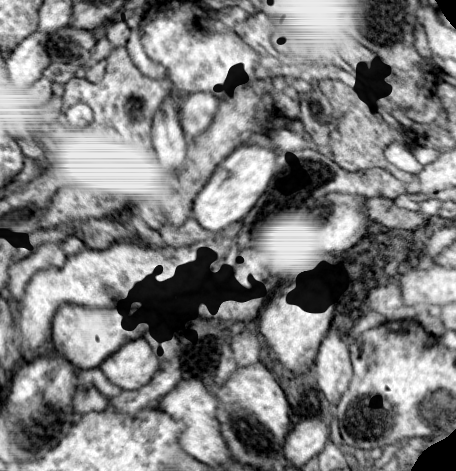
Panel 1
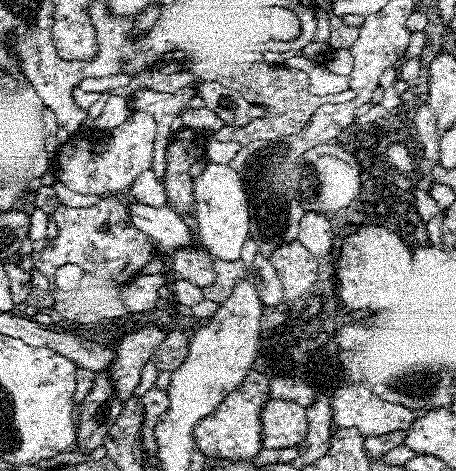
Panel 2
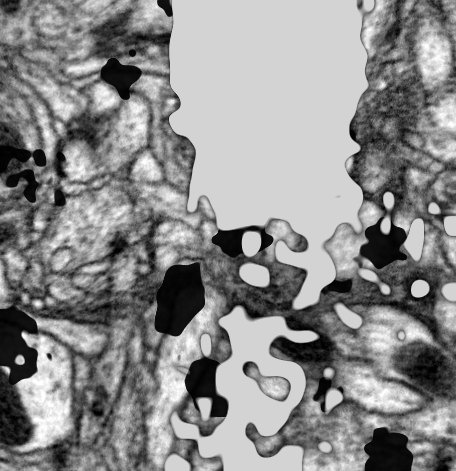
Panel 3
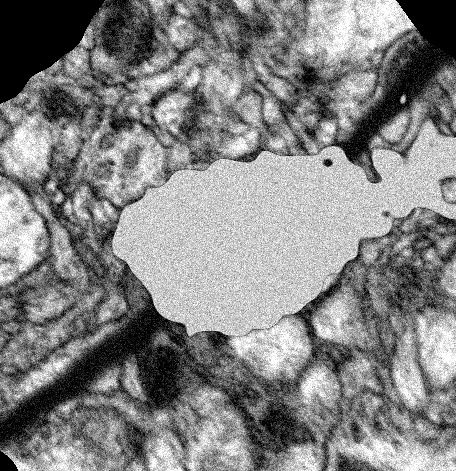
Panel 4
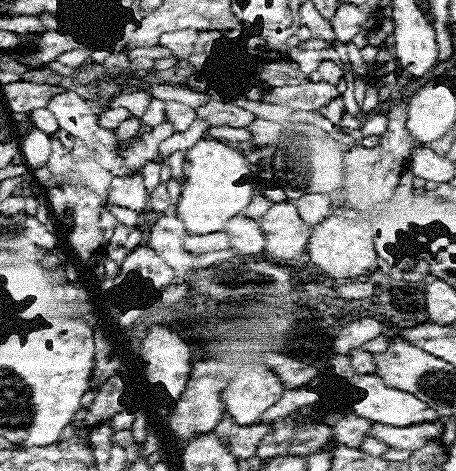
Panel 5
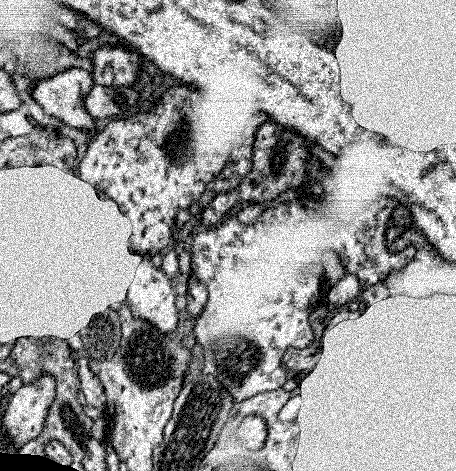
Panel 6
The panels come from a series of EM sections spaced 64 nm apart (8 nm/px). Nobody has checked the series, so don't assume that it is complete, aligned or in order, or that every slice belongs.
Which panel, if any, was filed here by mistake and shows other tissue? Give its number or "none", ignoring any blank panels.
6

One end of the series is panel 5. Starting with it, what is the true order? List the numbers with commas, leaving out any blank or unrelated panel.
5, 4, 3, 2, 1

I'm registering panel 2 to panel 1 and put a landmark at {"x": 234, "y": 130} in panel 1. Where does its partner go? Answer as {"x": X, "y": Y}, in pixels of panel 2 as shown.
{"x": 181, "y": 173}

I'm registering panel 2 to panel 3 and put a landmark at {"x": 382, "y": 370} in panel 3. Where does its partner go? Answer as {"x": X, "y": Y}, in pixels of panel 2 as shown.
{"x": 383, "y": 392}

